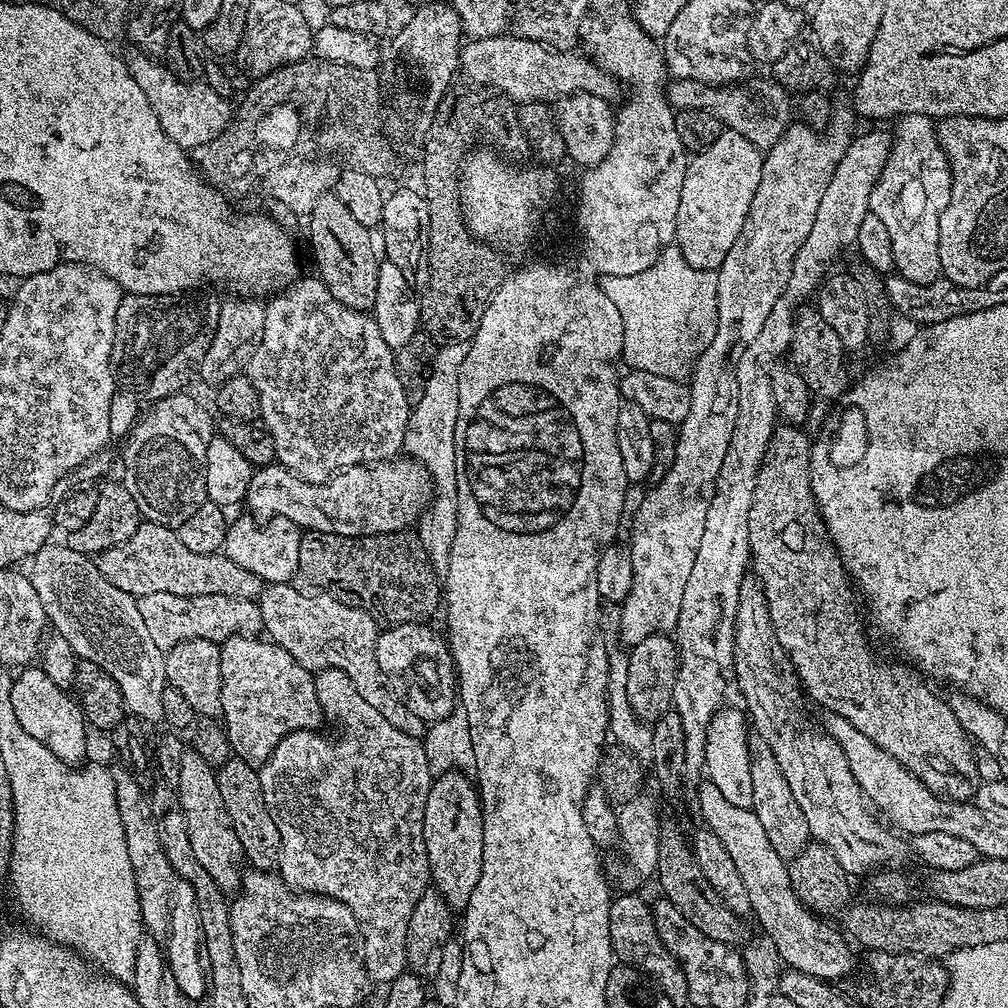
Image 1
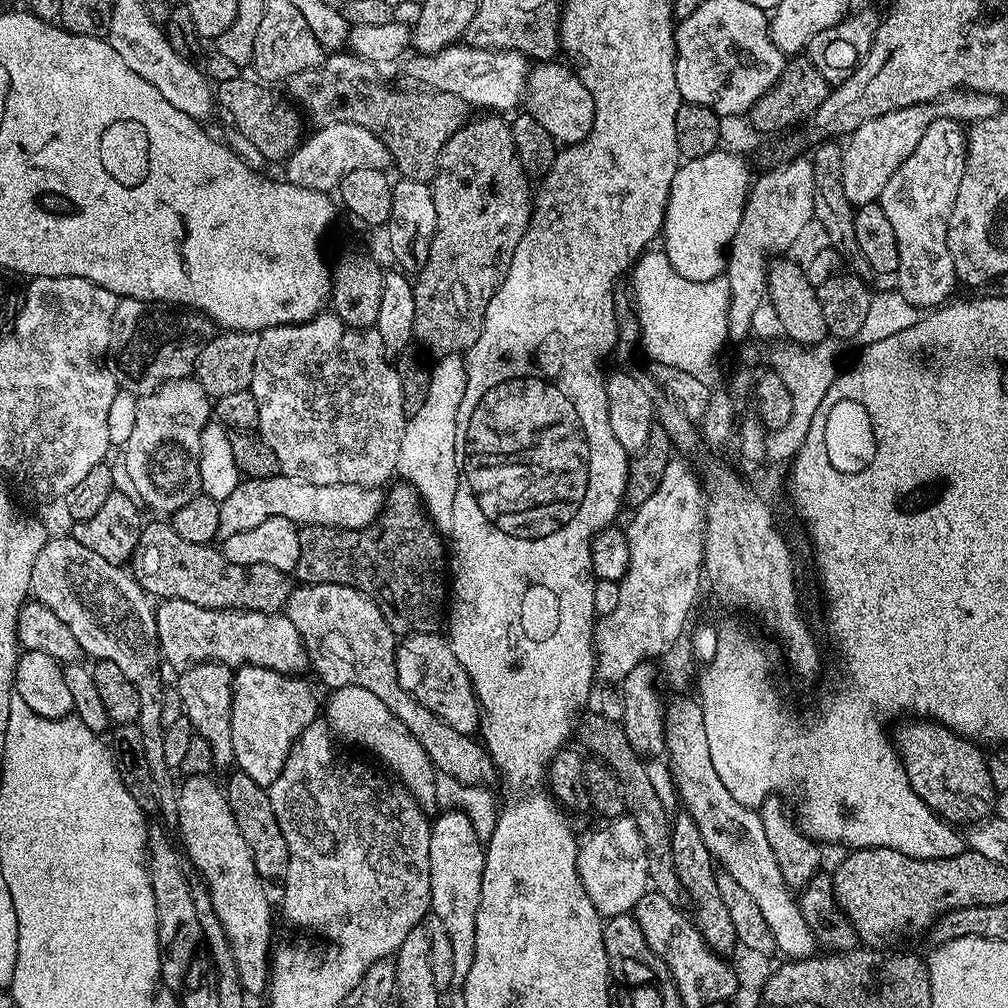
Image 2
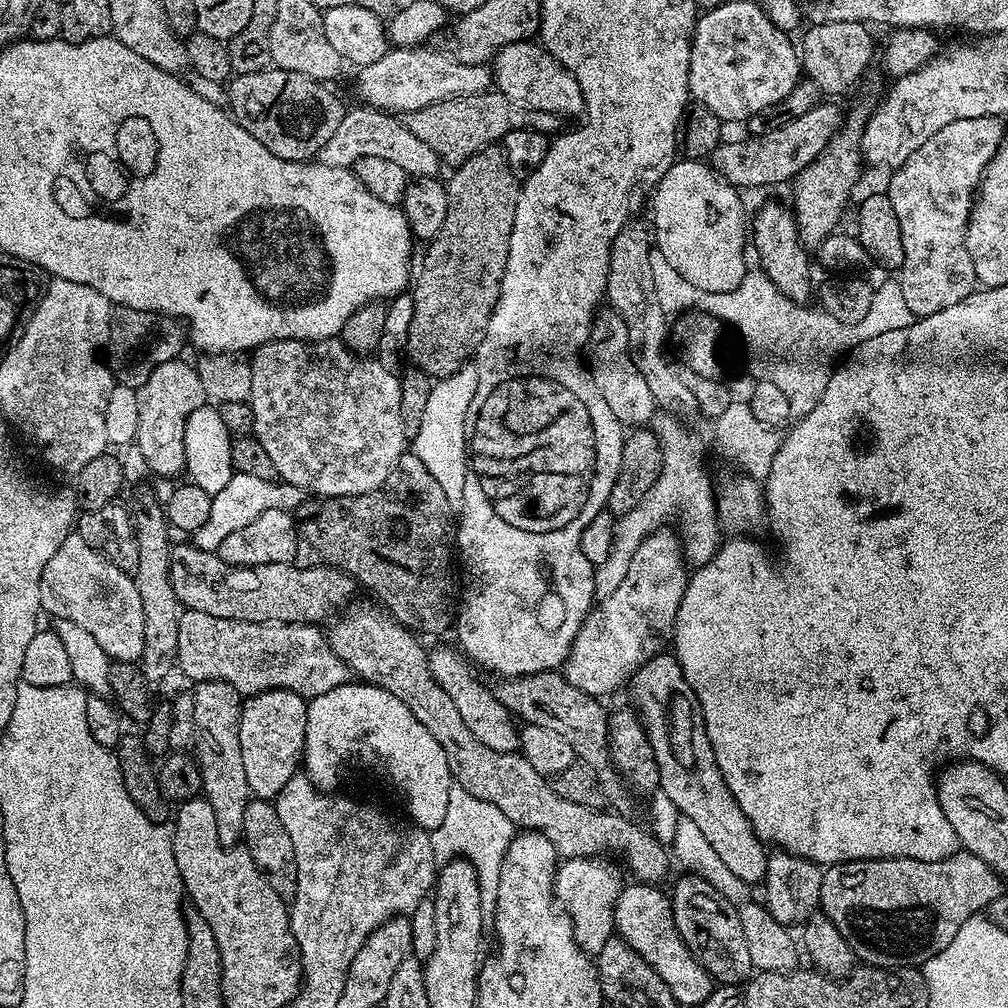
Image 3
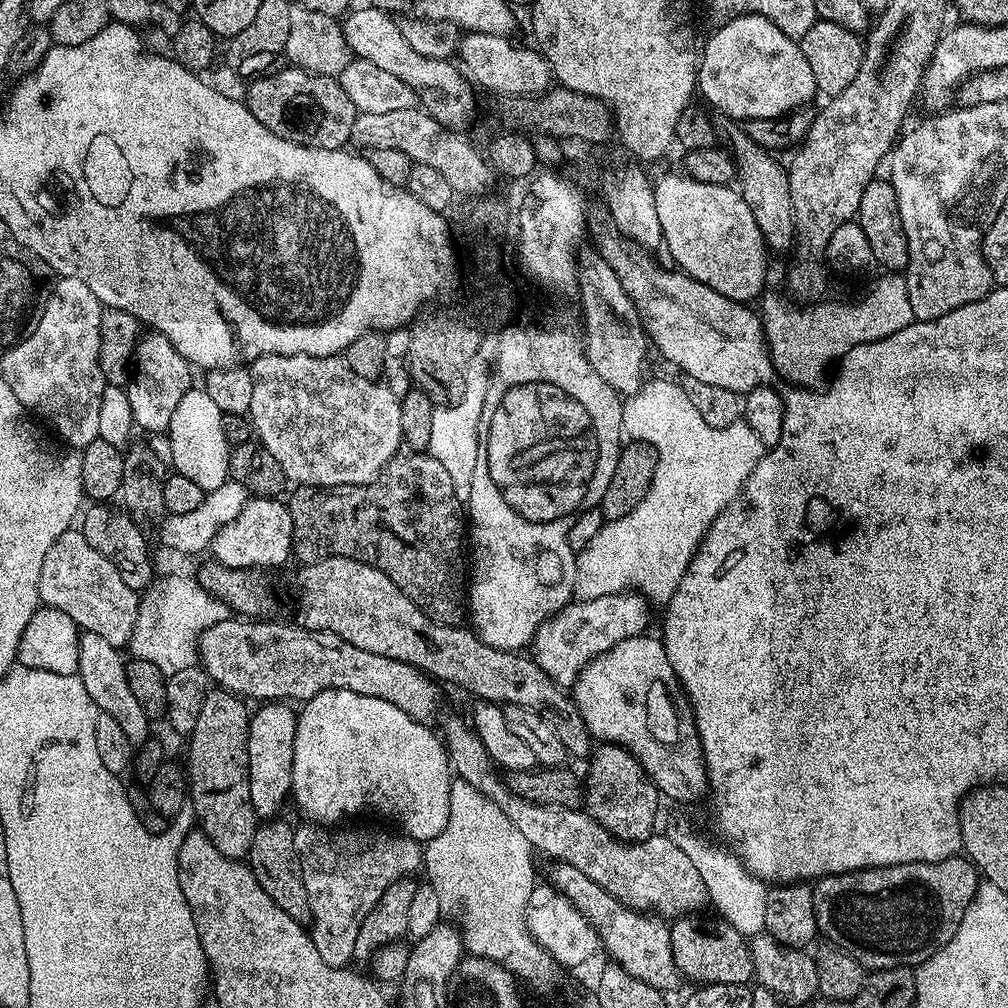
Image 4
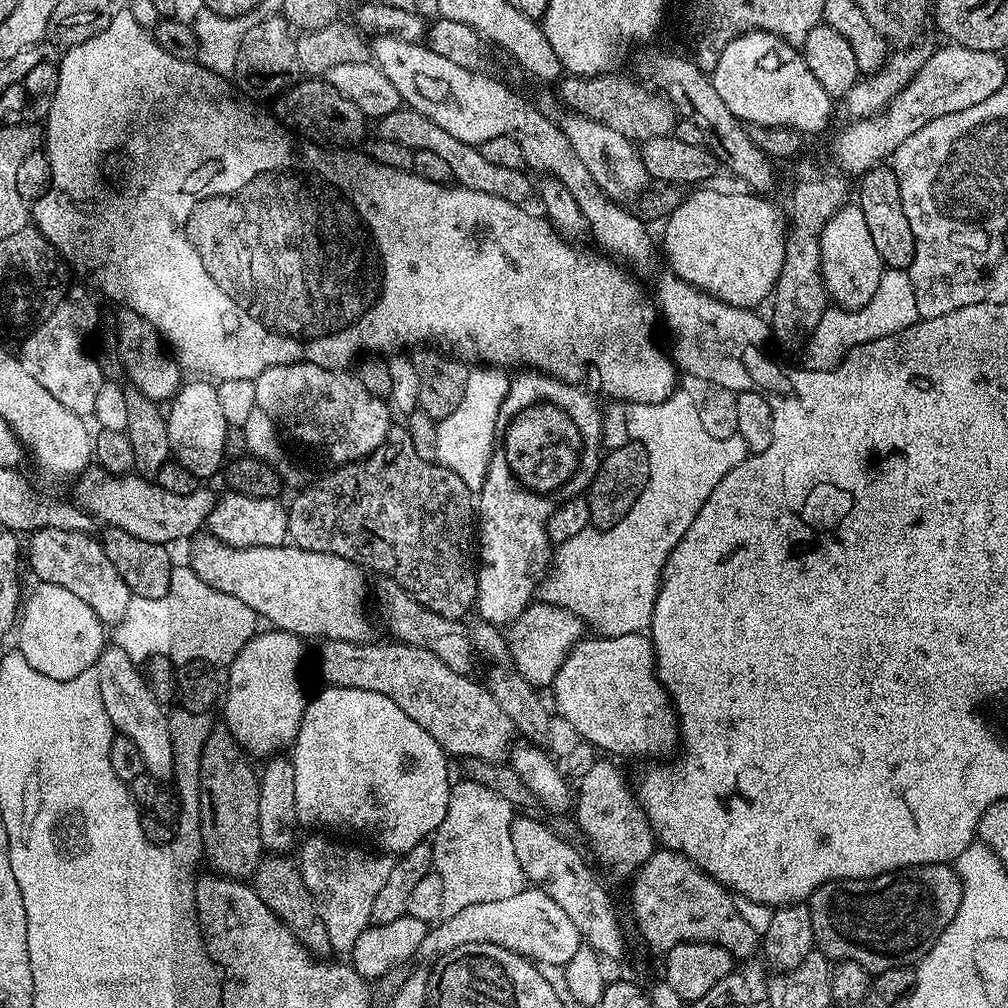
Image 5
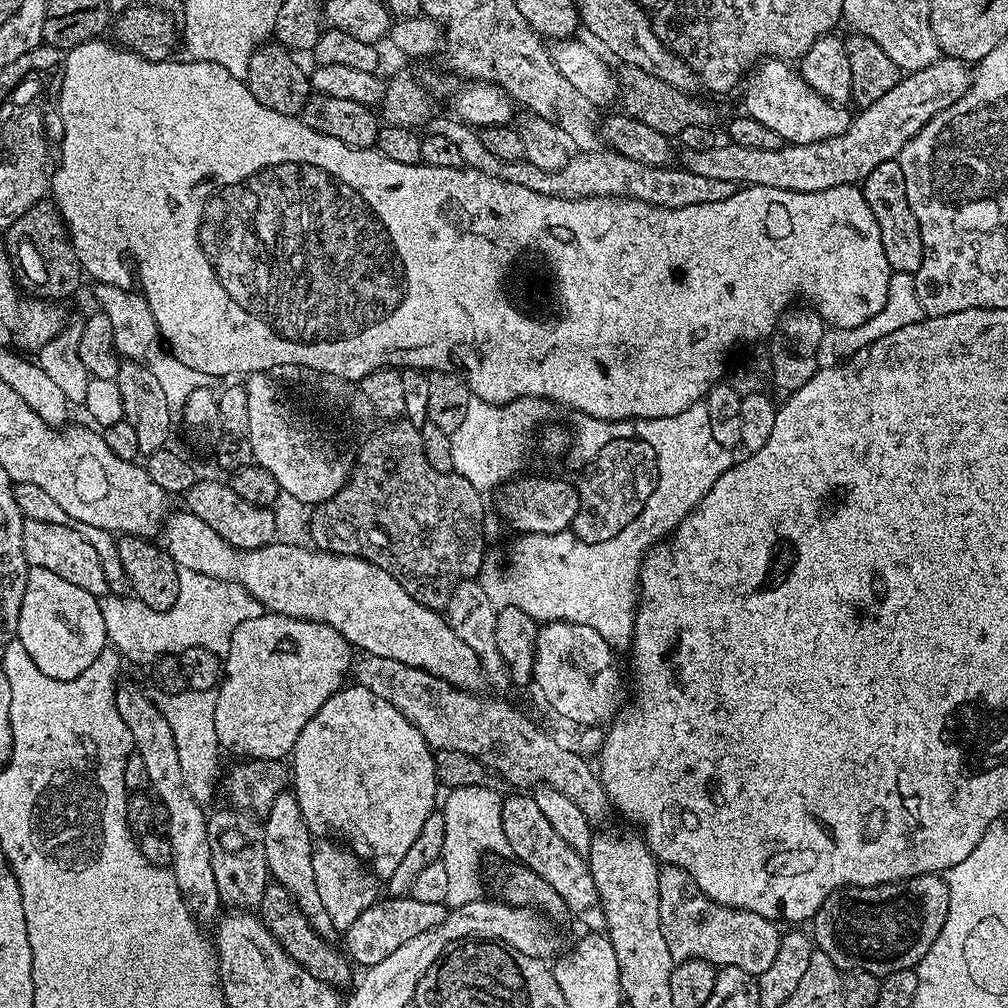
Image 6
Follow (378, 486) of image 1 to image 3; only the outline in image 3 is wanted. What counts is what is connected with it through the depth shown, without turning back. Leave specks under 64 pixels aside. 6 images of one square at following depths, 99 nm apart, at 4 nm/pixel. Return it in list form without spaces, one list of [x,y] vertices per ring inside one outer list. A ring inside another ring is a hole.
[[[233,471],[230,482],[226,482],[226,486],[222,486],[222,490],[218,490],[218,494],[212,497],[206,522],[202,522],[202,526],[198,526],[195,532],[191,533],[191,543],[203,552],[216,552],[229,534],[234,534],[234,530],[242,530],[242,526],[254,522],[258,514],[266,514],[266,510],[292,512],[299,509],[302,504],[300,496],[302,497],[302,490],[293,484],[283,483],[279,479],[254,478],[251,474]]]

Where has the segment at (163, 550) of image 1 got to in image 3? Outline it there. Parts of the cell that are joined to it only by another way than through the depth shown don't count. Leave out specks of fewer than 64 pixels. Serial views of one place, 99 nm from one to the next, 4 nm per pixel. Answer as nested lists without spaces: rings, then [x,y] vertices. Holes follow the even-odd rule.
[[[185,542],[171,549],[172,561],[170,562],[170,582],[174,586],[174,594],[180,599],[181,605],[185,609],[201,612],[202,614],[214,614],[214,618],[230,618],[238,622],[286,622],[287,624],[315,624],[323,625],[325,622],[331,621],[341,610],[349,607],[348,599],[352,596],[352,591],[358,588],[357,581],[349,576],[347,572],[341,572],[339,568],[329,568],[321,566],[319,568],[299,568],[294,562],[291,564],[259,564],[258,566],[242,566],[237,568],[229,566],[228,563],[221,558],[216,552],[203,552],[191,542]]]

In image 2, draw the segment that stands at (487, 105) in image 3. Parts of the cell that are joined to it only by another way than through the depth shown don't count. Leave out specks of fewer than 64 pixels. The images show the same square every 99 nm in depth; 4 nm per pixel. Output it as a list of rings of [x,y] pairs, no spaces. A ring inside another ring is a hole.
[[[332,54],[327,58],[320,61],[320,65],[317,68],[311,68],[310,70],[306,70],[305,72],[299,72],[298,74],[294,74],[291,80],[287,81],[286,88],[288,88],[287,95],[291,97],[293,101],[307,115],[310,117],[312,115],[313,125],[323,126],[325,124],[337,124],[338,122],[354,122],[358,126],[366,126],[366,130],[370,130],[375,136],[381,136],[384,140],[384,145],[392,151],[392,155],[394,157],[395,163],[398,165],[400,163],[400,168],[405,177],[409,180],[422,180],[425,182],[431,181],[432,177],[435,176],[436,170],[438,167],[438,161],[440,158],[440,152],[444,148],[444,143],[446,143],[453,134],[459,130],[459,128],[466,123],[470,116],[470,105],[466,102],[462,102],[462,98],[458,98],[454,94],[446,94],[445,92],[437,92],[435,90],[416,90],[420,92],[407,92],[404,88],[391,88],[388,84],[383,84],[380,81],[380,76],[378,73],[377,65],[370,63],[368,60],[363,60],[362,57],[355,54],[347,54],[348,56],[340,56],[344,54]]]

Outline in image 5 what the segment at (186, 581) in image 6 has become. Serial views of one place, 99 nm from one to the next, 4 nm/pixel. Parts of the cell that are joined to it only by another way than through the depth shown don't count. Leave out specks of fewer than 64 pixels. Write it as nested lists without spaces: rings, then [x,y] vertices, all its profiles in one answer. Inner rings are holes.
[[[188,566],[173,567],[170,574],[170,588],[162,598],[142,598],[133,596],[126,606],[126,612],[114,626],[114,642],[126,652],[129,658],[137,662],[147,662],[153,658],[163,658],[173,665],[203,662],[209,666],[227,666],[240,653],[242,646],[257,635],[258,617],[250,606],[240,602],[230,594],[220,593],[206,585]]]

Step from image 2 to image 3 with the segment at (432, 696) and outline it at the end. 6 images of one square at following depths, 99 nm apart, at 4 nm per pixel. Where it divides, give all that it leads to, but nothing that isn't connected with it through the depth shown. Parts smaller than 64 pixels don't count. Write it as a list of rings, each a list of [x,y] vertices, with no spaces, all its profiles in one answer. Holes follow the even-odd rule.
[[[436,648],[428,652],[428,668],[432,671],[432,677],[438,682],[438,686],[442,686],[442,690],[446,690],[446,694],[450,694],[450,699],[458,714],[462,714],[462,722],[466,722],[470,734],[474,734],[474,738],[478,738],[482,746],[490,746],[490,750],[517,751],[520,747],[520,733],[513,713],[508,712],[502,702],[498,702],[495,691],[491,687],[487,688],[472,673],[470,667],[472,666],[465,657],[454,648]]]

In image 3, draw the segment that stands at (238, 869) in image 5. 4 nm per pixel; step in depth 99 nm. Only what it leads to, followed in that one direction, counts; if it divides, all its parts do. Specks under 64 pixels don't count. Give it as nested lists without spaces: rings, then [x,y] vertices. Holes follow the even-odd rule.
[[[201,680],[192,692],[194,698],[194,755],[200,773],[202,798],[214,810],[218,838],[223,848],[234,848],[244,835],[246,806],[250,799],[246,769],[242,762],[242,742],[238,742],[242,697],[234,686],[221,680]]]

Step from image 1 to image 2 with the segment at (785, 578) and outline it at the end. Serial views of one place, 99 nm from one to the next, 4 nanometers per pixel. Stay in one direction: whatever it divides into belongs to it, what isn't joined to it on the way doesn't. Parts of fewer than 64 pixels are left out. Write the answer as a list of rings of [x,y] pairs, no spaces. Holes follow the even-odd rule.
[[[912,718],[909,724],[900,728],[900,733],[895,733],[894,743],[899,751],[900,760],[908,775],[908,781],[913,790],[926,802],[930,811],[953,825],[960,826],[963,820],[979,822],[993,811],[998,793],[990,782],[988,773],[988,756],[982,751],[979,743],[967,740],[959,732],[952,731],[944,724],[938,724],[931,718]]]

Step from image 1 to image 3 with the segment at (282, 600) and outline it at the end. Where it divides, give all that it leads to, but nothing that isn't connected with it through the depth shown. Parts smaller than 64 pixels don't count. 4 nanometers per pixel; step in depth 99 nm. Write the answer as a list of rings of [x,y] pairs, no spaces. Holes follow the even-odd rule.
[[[349,611],[337,615],[331,621],[332,629],[326,632],[328,644],[344,657],[349,669],[355,675],[357,672],[360,675],[357,677],[363,683],[377,684],[380,688],[390,690],[394,698],[402,698],[402,702],[410,706],[410,714],[414,714],[414,718],[418,718],[418,722],[422,722],[422,726],[434,734],[438,746],[442,746],[455,783],[470,790],[474,798],[482,798],[482,802],[498,806],[498,810],[502,810],[502,814],[506,814],[506,818],[510,818],[517,829],[541,832],[554,846],[557,857],[574,860],[604,854],[600,852],[624,852],[624,860],[637,881],[654,885],[661,883],[660,879],[668,872],[668,860],[670,862],[670,852],[665,845],[660,844],[650,831],[631,824],[624,817],[627,815],[577,806],[562,798],[519,751],[499,752],[490,750],[490,746],[482,746],[482,742],[470,734],[466,722],[462,722],[462,714],[458,714],[450,694],[446,694],[446,690],[442,690],[442,686],[438,686],[432,677],[426,648],[387,611],[379,611]]]

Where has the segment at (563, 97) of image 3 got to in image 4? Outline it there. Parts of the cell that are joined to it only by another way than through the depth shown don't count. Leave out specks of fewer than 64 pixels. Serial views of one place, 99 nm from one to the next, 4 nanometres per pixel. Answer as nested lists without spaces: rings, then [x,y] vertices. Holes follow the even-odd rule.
[[[469,32],[461,35],[460,47],[458,49],[458,60],[463,71],[477,85],[480,84],[488,92],[497,92],[500,98],[535,98],[541,92],[547,92],[553,83],[552,69],[548,67],[548,59],[535,47],[520,44],[511,44],[513,41],[506,36],[495,36],[494,34],[482,34],[481,32]]]

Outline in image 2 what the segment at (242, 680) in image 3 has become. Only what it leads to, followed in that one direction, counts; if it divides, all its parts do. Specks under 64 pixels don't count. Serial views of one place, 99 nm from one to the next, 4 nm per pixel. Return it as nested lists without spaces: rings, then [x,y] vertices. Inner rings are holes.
[[[160,600],[154,611],[161,657],[165,661],[168,659],[169,666],[175,670],[183,670],[204,660],[217,660],[229,666],[253,664],[289,674],[309,671],[308,652],[287,614],[251,612],[241,608],[207,608],[181,600]]]

